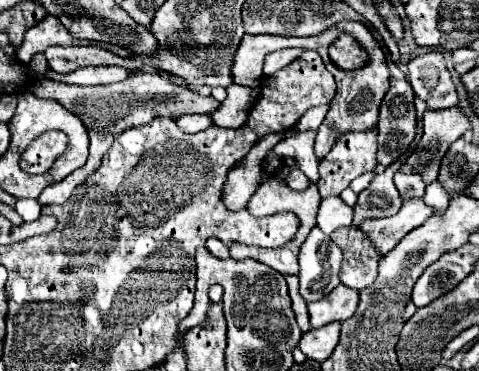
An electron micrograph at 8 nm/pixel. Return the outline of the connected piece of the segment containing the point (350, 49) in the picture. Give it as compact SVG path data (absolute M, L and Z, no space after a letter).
M349 35L337 37L337 41L329 47L329 55L333 57L335 63L339 63L339 69L343 69L343 71L359 69L367 61L367 55L361 49L361 45L357 41L353 41L353 37L349 37Z

